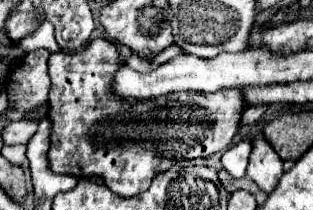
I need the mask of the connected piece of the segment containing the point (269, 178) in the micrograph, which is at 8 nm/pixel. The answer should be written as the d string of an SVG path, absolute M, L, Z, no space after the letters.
M258 132L252 140L252 154L248 160L248 170L246 176L252 178L260 190L264 190L266 194L270 194L280 176L282 176L282 160L280 156L272 150L270 142L264 138L262 132Z

